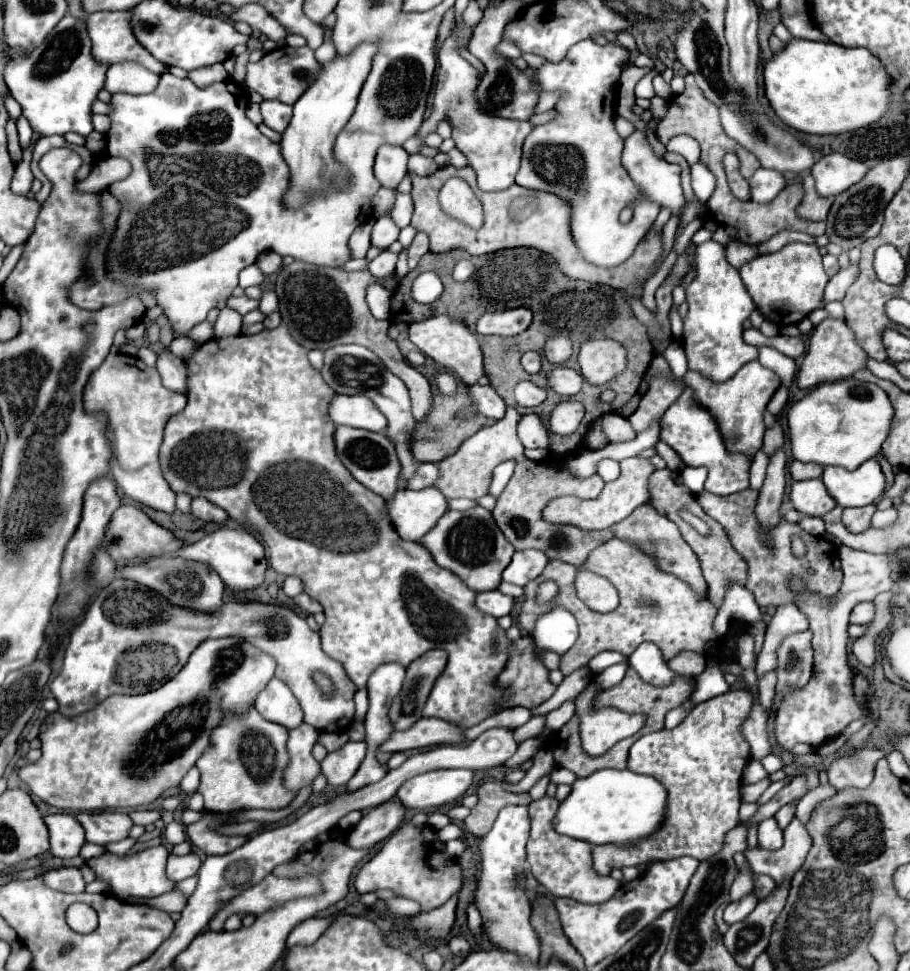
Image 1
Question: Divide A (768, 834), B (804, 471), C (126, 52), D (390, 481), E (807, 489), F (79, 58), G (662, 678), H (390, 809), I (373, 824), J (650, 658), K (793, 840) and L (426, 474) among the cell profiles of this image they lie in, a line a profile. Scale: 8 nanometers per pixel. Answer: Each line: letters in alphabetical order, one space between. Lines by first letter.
A
B
C
D
E
F
G J
H I
K
L

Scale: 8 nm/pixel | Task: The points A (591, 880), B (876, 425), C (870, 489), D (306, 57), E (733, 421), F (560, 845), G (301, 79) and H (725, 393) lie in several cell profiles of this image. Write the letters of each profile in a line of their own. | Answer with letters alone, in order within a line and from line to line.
A F
B
C
D G
E H

